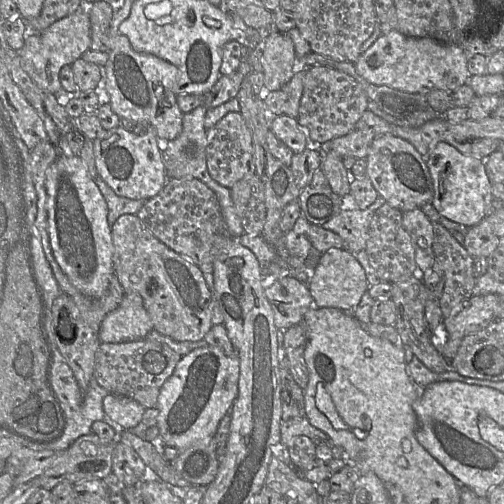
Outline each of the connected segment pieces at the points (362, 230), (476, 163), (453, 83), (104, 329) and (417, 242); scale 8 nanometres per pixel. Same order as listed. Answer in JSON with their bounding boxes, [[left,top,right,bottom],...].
[[321,196,386,253],[426,142,493,228],[354,30,468,93],[98,293,153,343],[402,208,434,272]]

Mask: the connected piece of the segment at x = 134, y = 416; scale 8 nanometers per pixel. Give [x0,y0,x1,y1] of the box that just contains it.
[103,393,146,434]

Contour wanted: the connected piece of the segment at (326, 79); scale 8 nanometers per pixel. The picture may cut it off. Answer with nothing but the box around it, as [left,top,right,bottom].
[296,66,368,144]

